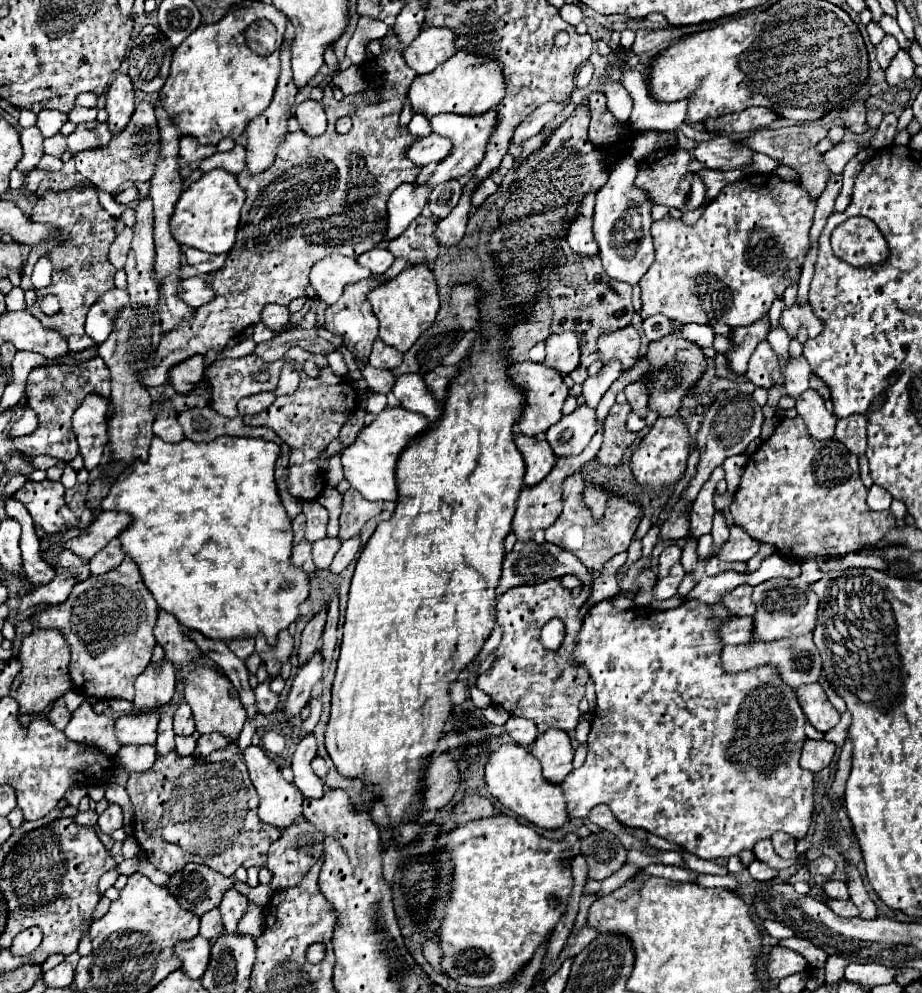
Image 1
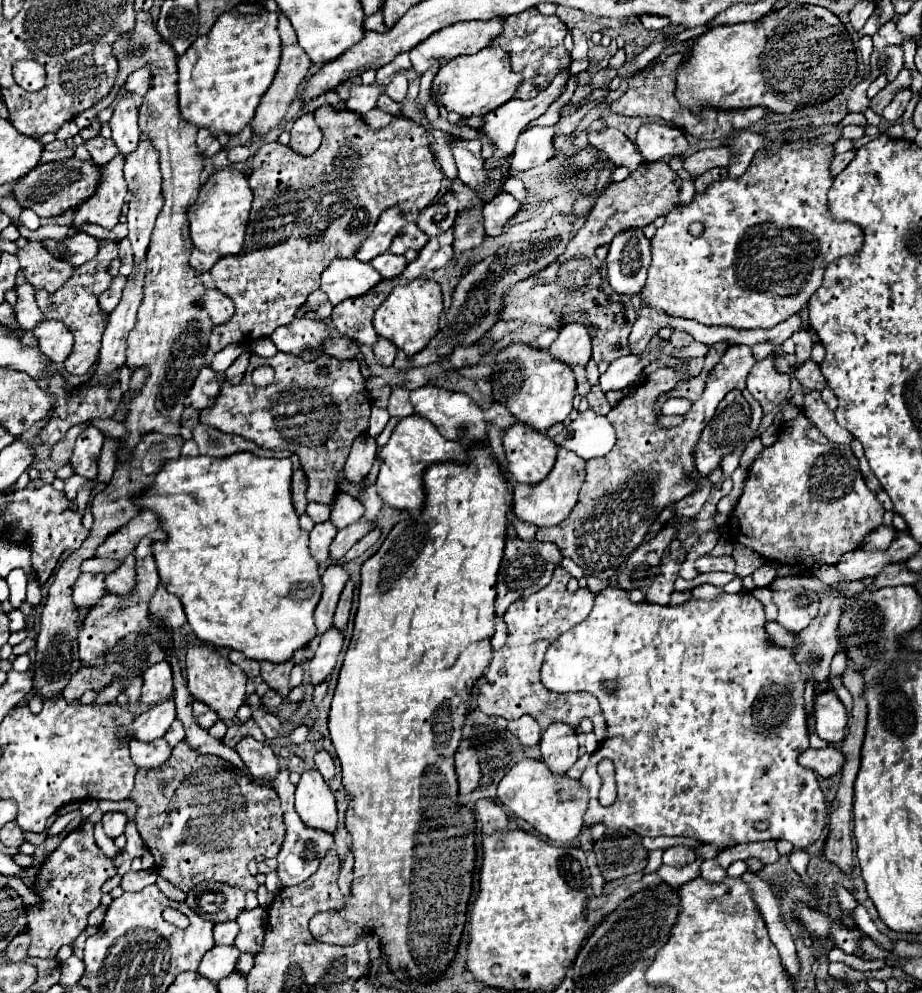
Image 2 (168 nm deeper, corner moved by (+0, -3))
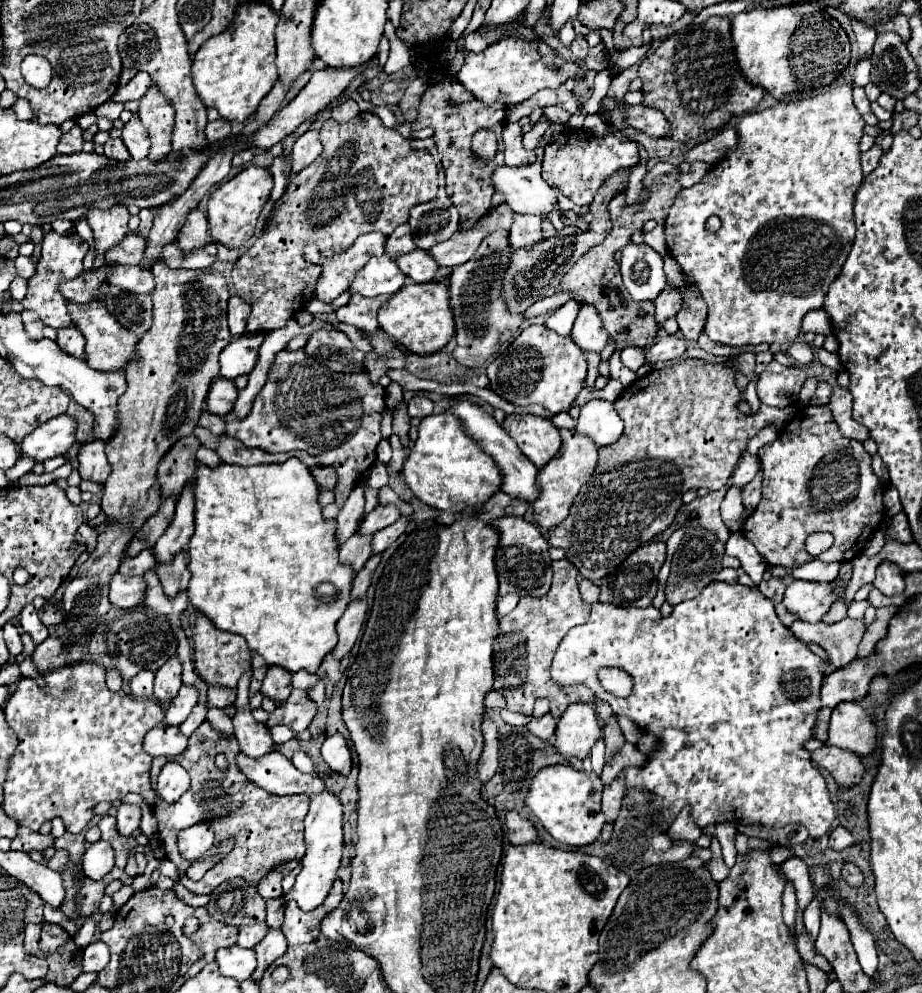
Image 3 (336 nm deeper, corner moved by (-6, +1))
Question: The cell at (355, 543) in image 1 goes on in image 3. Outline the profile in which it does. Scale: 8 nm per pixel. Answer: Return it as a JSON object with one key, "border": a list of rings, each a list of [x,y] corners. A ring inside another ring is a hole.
{"border":[[[402,516],[402,518],[400,518],[398,522],[394,522],[392,526],[388,526],[388,528],[384,528],[384,530],[376,532],[376,534],[374,534],[374,540],[372,540],[374,552],[384,552],[384,550],[406,530],[408,522],[410,522],[410,518],[408,518],[408,516]]]}

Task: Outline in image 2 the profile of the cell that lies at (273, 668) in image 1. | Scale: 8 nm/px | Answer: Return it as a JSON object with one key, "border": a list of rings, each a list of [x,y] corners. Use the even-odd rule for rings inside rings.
{"border":[[[288,660],[288,662],[282,662],[282,664],[274,664],[274,662],[260,662],[262,664],[262,678],[264,682],[276,690],[278,694],[286,696],[290,692],[290,684],[288,684],[288,676],[290,676],[290,670],[294,666],[294,660]]]}

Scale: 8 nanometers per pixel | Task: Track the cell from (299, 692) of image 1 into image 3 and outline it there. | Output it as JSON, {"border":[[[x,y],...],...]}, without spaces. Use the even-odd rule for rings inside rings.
{"border":[[[358,598],[358,600],[352,600],[346,608],[346,612],[342,614],[342,618],[338,620],[338,646],[334,648],[332,656],[334,658],[342,658],[344,654],[348,654],[362,630],[362,624],[366,620],[366,614],[368,614],[368,602],[366,598]]]}

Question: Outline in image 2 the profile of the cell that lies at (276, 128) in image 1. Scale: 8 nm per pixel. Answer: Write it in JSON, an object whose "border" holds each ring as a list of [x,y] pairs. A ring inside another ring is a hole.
{"border":[[[280,14],[280,20],[278,20],[278,32],[280,32],[280,38],[282,38],[282,62],[278,66],[278,72],[276,72],[276,78],[272,82],[272,86],[268,88],[268,92],[264,94],[260,106],[256,108],[256,114],[250,122],[250,130],[254,136],[264,136],[266,132],[274,130],[280,126],[280,122],[284,120],[290,104],[294,102],[294,98],[298,96],[298,88],[302,84],[302,80],[306,78],[308,70],[310,70],[310,58],[304,54],[304,50],[298,46],[296,42],[296,32],[292,30],[292,24],[288,22],[288,18],[284,14]]]}

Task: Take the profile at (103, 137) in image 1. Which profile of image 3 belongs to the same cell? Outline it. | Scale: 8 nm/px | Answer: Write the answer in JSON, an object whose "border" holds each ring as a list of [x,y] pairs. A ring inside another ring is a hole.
{"border":[[[110,138],[104,144],[104,154],[112,160],[118,160],[118,162],[128,162],[130,160],[130,154],[128,154],[128,150],[126,150],[126,146],[120,138]]]}

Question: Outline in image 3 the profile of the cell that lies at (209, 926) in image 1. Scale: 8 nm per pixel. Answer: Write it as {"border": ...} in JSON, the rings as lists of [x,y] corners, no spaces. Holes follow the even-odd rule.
{"border":[[[266,922],[262,924],[254,924],[254,926],[242,926],[240,934],[238,934],[238,946],[240,948],[254,948],[264,936],[266,936]]]}

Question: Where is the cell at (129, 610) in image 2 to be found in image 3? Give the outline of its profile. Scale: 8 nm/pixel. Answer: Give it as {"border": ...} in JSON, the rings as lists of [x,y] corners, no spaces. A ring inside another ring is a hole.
{"border":[[[192,482],[184,486],[182,494],[178,496],[176,516],[170,528],[160,536],[160,540],[154,546],[158,564],[170,562],[174,554],[186,548],[186,542],[190,542],[190,534],[194,534],[194,490],[190,490],[190,486]]]}

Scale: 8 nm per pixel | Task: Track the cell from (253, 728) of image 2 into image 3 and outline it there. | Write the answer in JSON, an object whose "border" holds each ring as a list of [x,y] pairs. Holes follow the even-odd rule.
{"border":[[[292,690],[288,702],[284,706],[278,706],[268,720],[268,726],[276,724],[286,724],[292,728],[292,732],[302,732],[310,726],[314,714],[316,714],[316,704],[308,698],[306,690]]]}

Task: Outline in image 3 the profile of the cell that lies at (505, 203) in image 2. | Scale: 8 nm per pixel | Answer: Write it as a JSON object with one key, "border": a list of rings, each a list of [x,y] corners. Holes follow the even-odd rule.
{"border":[[[514,214],[514,224],[510,228],[510,244],[512,248],[530,250],[534,244],[542,242],[542,218],[540,216],[524,216]]]}

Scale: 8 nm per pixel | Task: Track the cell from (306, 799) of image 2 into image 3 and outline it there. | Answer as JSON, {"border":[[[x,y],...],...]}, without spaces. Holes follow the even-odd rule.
{"border":[[[328,790],[322,794],[310,796],[310,812],[304,820],[304,842],[306,842],[306,854],[302,858],[302,870],[296,876],[296,884],[290,894],[286,894],[286,900],[296,900],[296,904],[310,912],[316,906],[320,906],[326,900],[326,894],[330,892],[330,886],[338,878],[340,858],[342,858],[342,804],[338,798],[334,798]]]}

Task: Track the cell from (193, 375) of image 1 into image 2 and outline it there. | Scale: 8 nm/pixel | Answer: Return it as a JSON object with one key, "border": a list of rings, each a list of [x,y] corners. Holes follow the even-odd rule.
{"border":[[[204,366],[204,368],[200,370],[196,382],[192,384],[192,390],[188,392],[188,400],[190,400],[190,404],[192,404],[194,408],[202,410],[202,408],[206,408],[206,406],[212,404],[212,400],[214,400],[216,394],[218,394],[218,390],[220,390],[218,374],[216,374],[212,368]]]}

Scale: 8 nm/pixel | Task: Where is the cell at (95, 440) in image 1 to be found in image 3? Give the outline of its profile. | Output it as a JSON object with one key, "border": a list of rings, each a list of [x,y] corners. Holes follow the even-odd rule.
{"border":[[[102,440],[88,442],[86,446],[82,444],[80,452],[78,452],[78,462],[80,462],[78,470],[80,470],[82,480],[92,480],[96,484],[104,484],[106,478],[110,476],[110,464],[106,460]]]}

